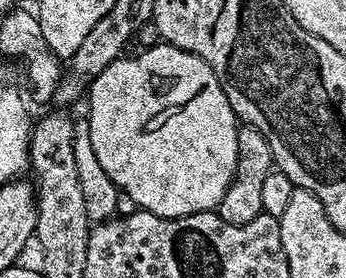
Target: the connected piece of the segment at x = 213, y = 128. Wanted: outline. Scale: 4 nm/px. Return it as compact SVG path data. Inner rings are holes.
M157 45L148 47L143 54L134 54L131 58L123 56L116 59L112 64L108 64L108 68L104 68L104 72L100 72L89 83L90 113L88 113L88 119L93 151L96 152L96 158L100 160L104 172L111 177L125 197L127 194L135 202L133 205L137 209L147 210L161 218L183 218L189 214L199 214L205 210L217 211L220 200L224 200L224 192L228 192L236 172L236 160L238 159L236 140L240 125L238 117L232 112L232 104L228 104L228 96L224 96L224 88L220 88L220 80L216 76L216 72L212 72L208 63L200 60L200 56L196 56L192 52L184 52L175 46Z

